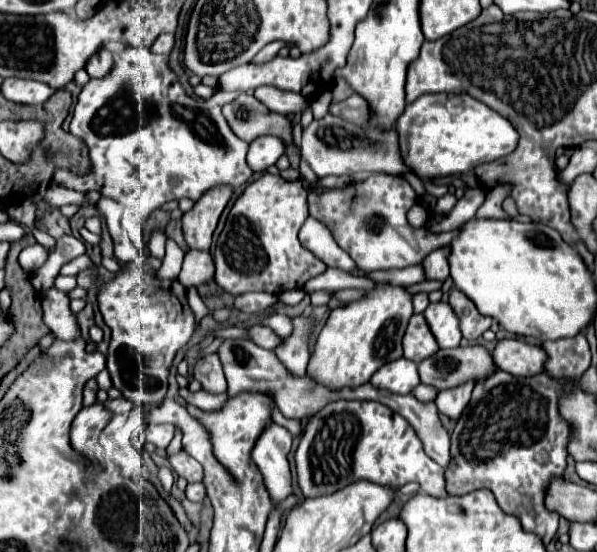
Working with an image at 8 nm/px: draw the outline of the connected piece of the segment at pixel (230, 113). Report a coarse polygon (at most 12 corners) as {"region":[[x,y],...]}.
{"region":[[250,94],[222,108],[232,132],[246,142],[280,136],[292,168],[300,154],[292,146],[286,116],[268,112]]}

